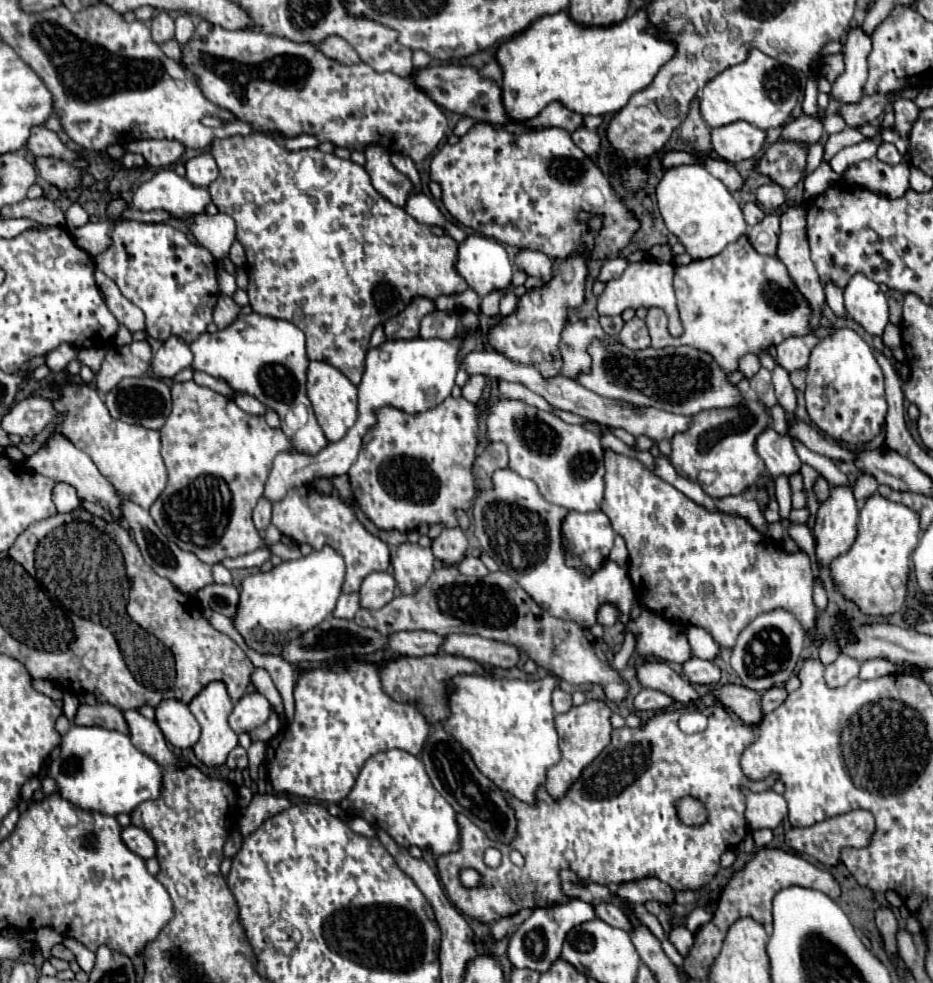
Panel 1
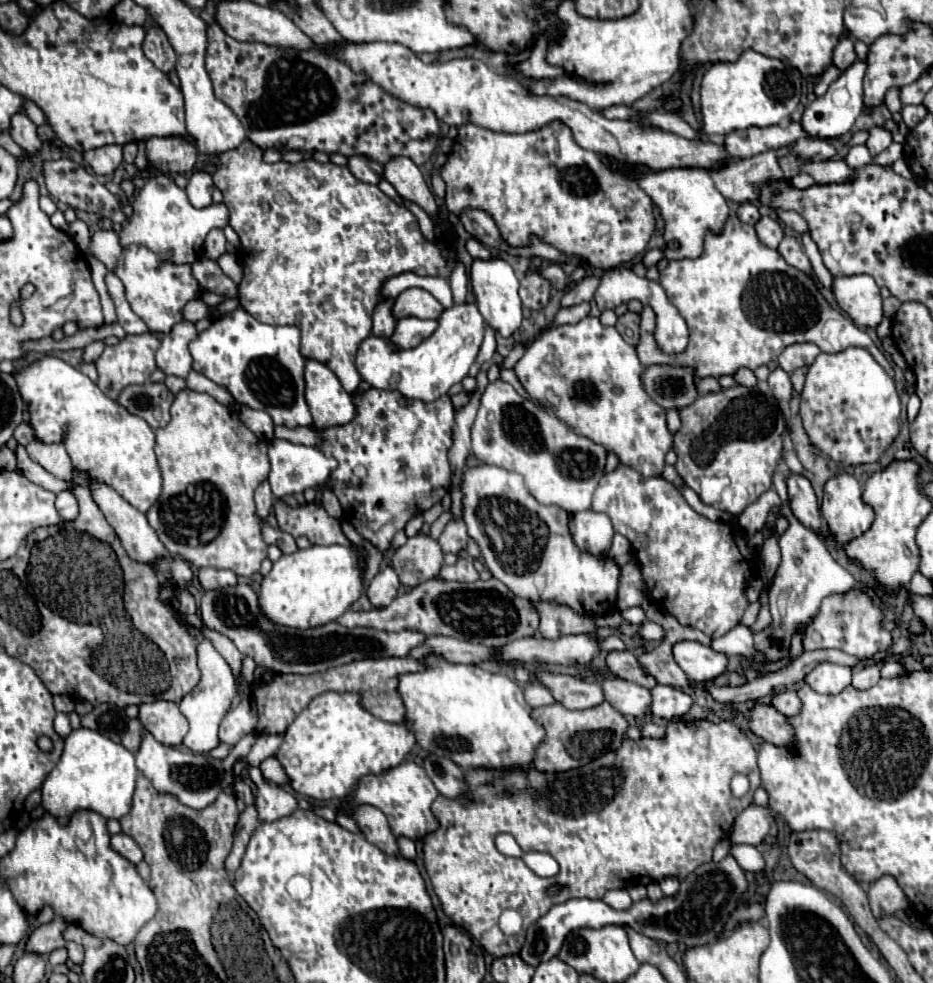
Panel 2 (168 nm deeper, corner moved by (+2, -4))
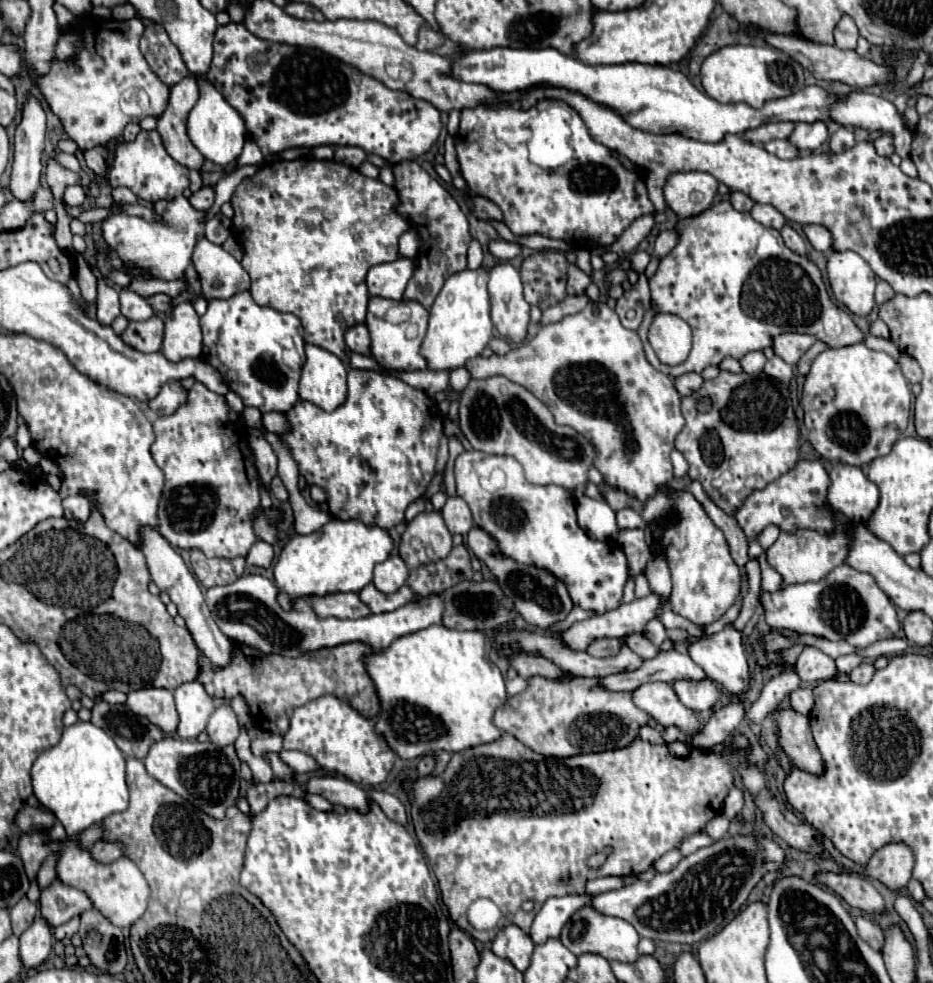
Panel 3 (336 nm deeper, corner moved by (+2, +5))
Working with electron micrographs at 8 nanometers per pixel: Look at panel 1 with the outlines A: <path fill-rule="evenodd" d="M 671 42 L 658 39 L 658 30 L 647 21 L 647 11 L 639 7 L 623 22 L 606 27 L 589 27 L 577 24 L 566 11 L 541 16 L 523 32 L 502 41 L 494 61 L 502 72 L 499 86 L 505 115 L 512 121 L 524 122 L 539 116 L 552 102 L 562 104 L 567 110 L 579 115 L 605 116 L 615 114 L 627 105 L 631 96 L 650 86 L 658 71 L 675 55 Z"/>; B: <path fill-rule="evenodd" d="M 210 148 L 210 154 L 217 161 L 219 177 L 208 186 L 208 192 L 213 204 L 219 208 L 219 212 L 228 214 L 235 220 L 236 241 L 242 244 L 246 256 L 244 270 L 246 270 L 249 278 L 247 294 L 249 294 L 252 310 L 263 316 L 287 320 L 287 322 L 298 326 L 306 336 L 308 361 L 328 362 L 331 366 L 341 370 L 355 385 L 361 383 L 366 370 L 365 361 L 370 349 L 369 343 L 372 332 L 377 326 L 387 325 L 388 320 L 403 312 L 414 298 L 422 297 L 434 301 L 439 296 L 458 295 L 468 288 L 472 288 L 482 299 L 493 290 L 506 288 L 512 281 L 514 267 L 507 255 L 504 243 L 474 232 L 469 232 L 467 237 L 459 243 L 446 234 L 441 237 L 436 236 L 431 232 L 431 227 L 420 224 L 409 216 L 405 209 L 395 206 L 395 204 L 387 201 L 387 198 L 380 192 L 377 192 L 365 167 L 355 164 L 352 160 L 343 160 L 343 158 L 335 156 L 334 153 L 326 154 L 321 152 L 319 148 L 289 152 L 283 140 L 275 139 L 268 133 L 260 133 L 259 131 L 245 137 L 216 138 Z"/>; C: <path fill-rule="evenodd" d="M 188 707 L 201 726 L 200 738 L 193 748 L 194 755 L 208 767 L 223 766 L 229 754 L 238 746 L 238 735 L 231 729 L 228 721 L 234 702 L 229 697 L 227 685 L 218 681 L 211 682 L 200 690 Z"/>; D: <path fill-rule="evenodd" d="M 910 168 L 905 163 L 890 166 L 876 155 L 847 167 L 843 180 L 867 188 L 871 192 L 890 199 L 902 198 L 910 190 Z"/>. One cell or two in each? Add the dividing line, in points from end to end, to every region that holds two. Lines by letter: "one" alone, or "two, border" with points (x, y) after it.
A: one
B: two, border (458, 243), (453, 267), (468, 287)
C: one
D: one

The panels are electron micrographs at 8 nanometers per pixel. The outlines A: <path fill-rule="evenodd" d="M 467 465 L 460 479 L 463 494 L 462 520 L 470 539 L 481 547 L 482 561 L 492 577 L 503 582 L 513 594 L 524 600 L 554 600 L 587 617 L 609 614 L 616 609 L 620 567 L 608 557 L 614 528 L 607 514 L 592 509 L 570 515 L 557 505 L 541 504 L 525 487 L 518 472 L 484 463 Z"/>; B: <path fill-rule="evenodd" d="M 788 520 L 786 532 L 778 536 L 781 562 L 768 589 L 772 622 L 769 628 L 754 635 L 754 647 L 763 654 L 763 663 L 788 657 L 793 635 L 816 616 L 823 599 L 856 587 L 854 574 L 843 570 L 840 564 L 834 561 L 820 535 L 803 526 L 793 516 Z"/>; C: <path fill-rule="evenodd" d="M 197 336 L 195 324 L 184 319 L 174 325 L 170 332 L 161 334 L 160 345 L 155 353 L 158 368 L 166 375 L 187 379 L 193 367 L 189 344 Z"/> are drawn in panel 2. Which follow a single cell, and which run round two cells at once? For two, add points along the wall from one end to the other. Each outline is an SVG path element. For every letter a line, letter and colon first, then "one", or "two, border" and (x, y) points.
A: two, border (570, 515), (567, 525), (574, 543), (585, 552), (607, 557)
B: one
C: one

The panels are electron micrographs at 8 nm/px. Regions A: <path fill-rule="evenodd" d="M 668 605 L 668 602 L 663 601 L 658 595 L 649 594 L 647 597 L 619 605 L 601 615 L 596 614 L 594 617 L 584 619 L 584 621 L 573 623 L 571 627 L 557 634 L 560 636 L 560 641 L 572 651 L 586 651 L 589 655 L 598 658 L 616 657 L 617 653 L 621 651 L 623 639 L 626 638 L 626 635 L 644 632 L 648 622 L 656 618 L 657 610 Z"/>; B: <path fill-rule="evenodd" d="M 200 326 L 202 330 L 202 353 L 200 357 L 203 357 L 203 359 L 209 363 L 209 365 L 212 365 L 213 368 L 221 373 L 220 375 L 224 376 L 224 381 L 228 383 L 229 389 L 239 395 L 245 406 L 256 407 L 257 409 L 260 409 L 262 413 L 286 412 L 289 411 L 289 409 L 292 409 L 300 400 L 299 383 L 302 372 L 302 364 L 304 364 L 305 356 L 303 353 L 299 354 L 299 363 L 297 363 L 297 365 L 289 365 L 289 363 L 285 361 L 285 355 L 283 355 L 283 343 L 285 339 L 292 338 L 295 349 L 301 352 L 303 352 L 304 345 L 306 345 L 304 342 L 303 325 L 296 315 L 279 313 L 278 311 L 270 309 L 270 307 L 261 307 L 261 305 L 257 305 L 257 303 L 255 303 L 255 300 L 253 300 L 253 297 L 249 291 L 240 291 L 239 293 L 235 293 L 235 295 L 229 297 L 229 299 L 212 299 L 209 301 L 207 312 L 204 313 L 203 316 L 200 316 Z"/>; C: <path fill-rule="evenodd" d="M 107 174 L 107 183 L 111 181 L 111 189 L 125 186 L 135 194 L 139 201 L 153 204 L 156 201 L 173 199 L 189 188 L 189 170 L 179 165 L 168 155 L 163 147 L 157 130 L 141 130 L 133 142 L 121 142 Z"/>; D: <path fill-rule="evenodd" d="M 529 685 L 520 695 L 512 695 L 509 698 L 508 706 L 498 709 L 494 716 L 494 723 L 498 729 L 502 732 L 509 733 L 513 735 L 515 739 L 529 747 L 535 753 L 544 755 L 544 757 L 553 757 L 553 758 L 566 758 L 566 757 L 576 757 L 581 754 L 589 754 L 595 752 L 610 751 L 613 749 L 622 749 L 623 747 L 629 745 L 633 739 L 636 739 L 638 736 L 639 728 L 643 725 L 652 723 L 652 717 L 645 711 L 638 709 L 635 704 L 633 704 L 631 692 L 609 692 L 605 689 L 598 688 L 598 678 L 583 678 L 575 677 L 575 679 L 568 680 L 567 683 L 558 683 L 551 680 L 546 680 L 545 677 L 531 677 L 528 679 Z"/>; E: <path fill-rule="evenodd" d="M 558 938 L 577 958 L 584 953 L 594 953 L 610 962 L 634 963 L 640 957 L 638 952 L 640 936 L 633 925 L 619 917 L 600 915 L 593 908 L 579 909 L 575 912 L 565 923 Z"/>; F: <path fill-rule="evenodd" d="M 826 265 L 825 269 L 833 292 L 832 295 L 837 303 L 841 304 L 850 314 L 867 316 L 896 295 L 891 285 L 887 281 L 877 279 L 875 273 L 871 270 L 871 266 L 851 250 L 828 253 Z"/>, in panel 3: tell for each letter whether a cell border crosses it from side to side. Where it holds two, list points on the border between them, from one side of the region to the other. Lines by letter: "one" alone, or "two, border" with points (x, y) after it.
A: two, border (622, 640), (616, 637), (600, 638), (595, 640), (586, 650)
B: one
C: one
D: one
E: one
F: two, border (878, 279), (874, 291), (874, 301), (877, 307)

